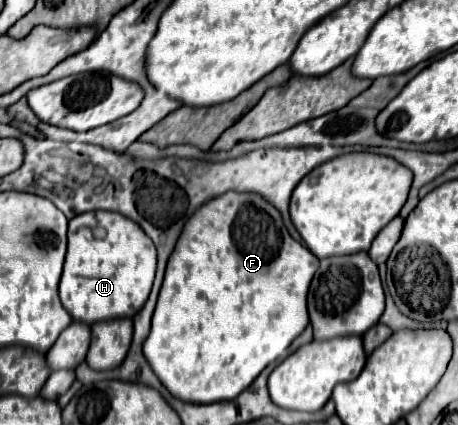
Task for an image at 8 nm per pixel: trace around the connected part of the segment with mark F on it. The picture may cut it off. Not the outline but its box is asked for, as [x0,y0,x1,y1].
[143,190,319,404]

